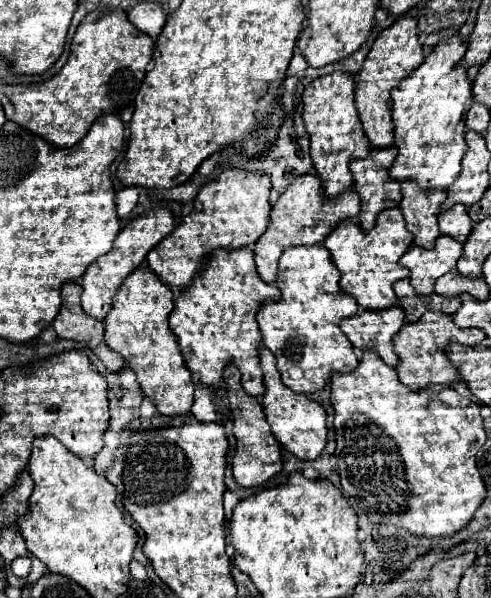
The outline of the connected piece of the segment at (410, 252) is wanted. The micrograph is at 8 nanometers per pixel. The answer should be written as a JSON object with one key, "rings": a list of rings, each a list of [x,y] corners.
{"rings":[[[441,235],[433,249],[411,245],[399,263],[411,271],[409,281],[417,293],[433,295],[435,281],[457,267],[461,251],[459,241],[451,239],[449,235]]]}

